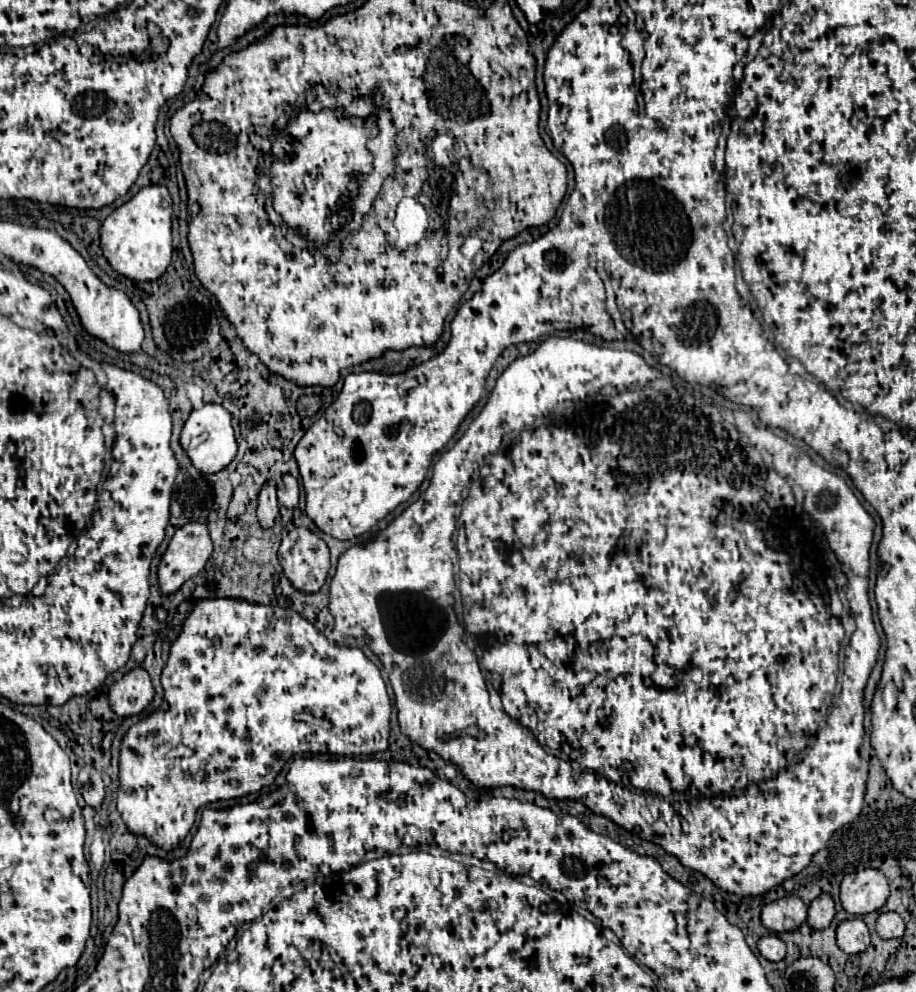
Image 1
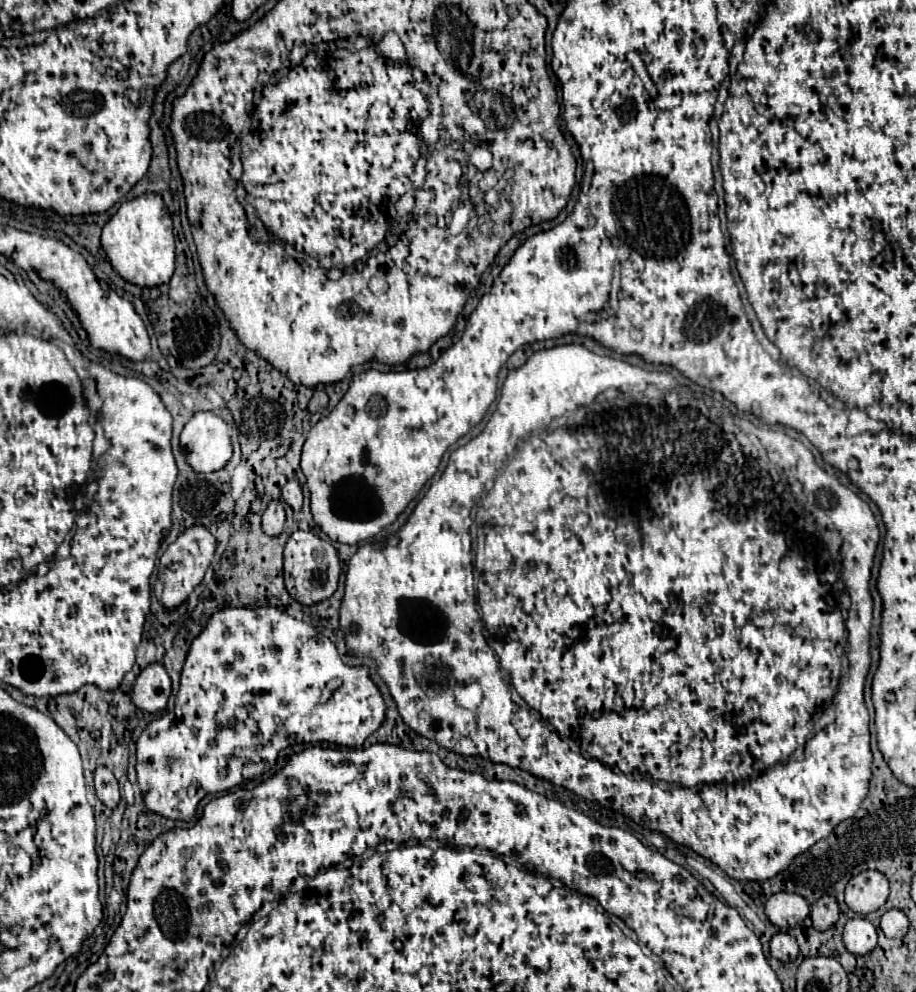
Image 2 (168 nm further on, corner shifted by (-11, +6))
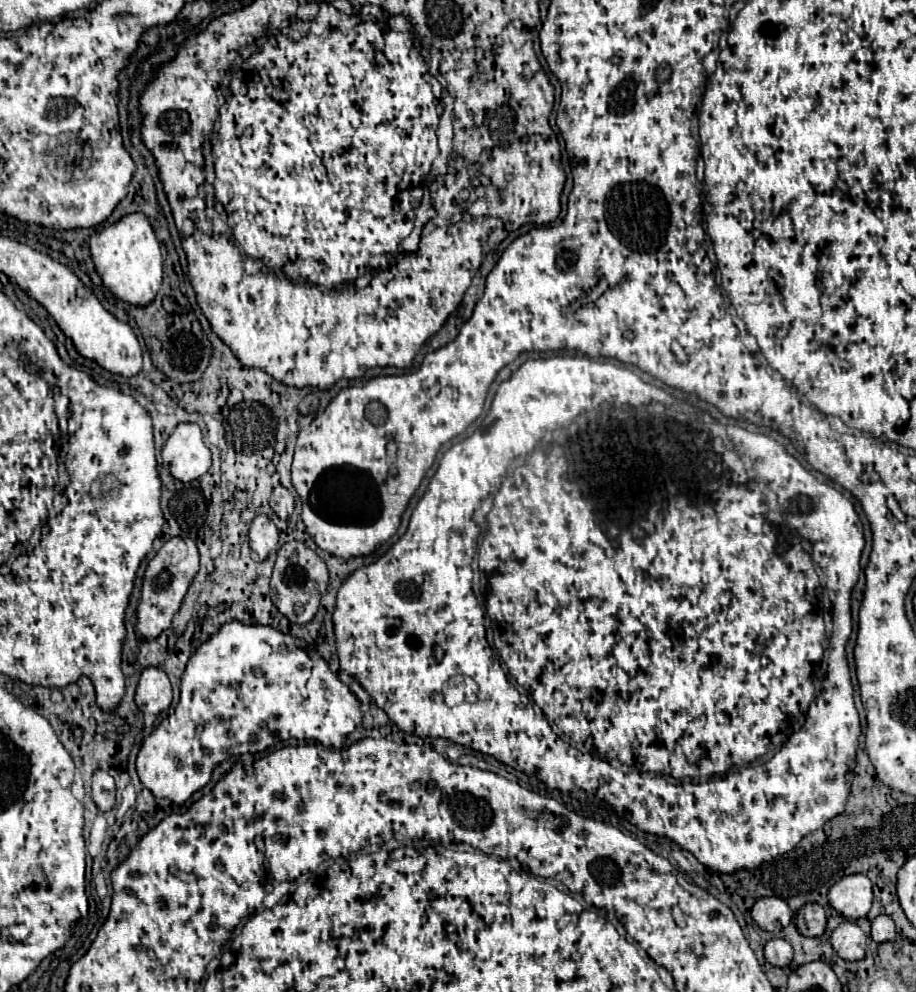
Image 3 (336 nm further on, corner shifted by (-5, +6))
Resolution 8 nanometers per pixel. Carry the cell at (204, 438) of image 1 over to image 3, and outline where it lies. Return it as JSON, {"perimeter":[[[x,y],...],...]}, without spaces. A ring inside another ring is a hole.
{"perimeter":[[[181,423],[171,433],[161,451],[163,465],[179,481],[193,481],[211,467],[211,451],[205,445],[203,431],[197,423]]]}

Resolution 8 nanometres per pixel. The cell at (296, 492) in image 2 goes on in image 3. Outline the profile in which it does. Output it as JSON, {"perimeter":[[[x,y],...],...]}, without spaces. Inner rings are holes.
{"perimeter":[[[279,485],[279,487],[273,489],[271,507],[273,507],[273,511],[275,511],[281,519],[287,519],[287,517],[293,513],[293,505],[295,505],[295,497],[291,495],[289,489],[285,489],[283,485]]]}

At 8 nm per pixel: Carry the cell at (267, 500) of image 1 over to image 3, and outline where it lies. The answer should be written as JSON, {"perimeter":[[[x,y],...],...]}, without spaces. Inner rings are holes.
{"perimeter":[[[261,513],[253,519],[249,529],[249,543],[259,559],[265,559],[271,551],[279,549],[279,531],[267,515]]]}

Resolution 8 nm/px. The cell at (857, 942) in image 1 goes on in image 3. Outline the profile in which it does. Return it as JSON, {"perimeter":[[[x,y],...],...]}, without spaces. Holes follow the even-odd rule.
{"perimeter":[[[845,921],[833,931],[831,945],[841,959],[859,961],[865,957],[865,951],[867,951],[867,935],[857,923]]]}

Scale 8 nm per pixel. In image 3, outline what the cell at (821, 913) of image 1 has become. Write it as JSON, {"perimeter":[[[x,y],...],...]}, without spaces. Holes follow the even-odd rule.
{"perimeter":[[[819,903],[803,905],[801,911],[797,913],[797,929],[801,935],[819,937],[823,935],[825,927],[827,927],[827,913],[825,907],[821,907]]]}

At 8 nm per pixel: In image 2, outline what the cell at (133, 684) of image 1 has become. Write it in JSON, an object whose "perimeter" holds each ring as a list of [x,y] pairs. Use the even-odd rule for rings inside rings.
{"perimeter":[[[151,663],[145,667],[133,685],[133,703],[147,711],[147,713],[159,713],[167,707],[167,701],[171,697],[171,679],[161,663]]]}

